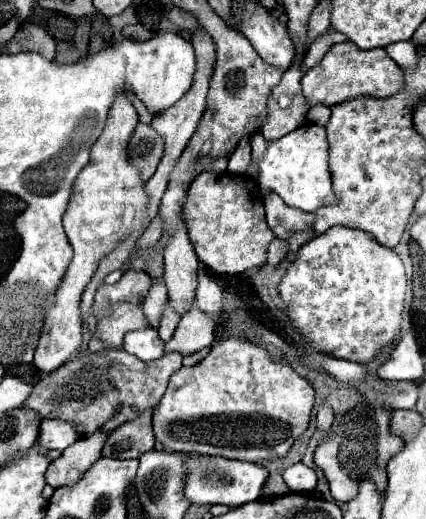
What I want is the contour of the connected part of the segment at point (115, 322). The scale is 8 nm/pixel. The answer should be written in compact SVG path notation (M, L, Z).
M118 302L110 306L110 314L98 318L94 336L98 336L106 348L122 348L124 334L128 330L142 330L150 324L144 318L142 304L130 304L130 302Z

